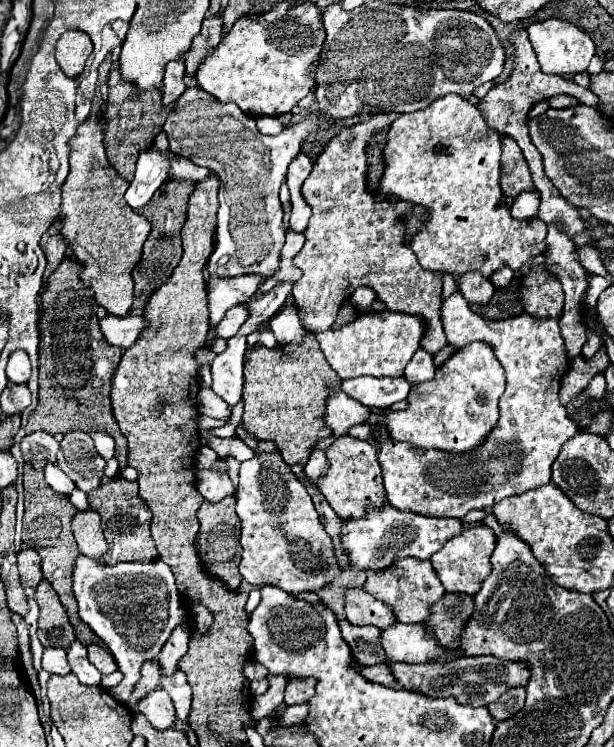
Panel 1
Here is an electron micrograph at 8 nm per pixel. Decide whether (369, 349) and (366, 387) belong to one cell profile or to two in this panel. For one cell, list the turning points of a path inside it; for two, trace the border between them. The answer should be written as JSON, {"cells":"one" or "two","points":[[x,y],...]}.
{"cells":"two","points":[[340,381],[368,376],[381,378],[386,376],[398,377],[404,375]]}

